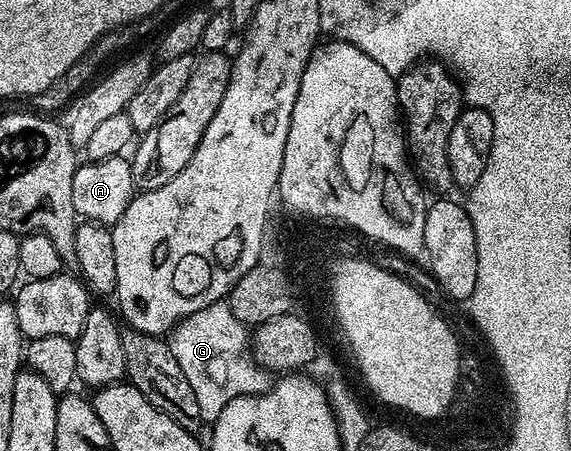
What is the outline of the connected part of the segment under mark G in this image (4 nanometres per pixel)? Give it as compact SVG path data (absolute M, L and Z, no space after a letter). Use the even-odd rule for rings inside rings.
M228 302L207 305L207 309L188 315L173 328L167 342L171 353L175 353L175 361L179 361L179 369L183 369L187 381L191 381L191 389L195 389L202 420L216 419L235 397L260 395L270 386L270 372L251 358L250 332L231 313Z

